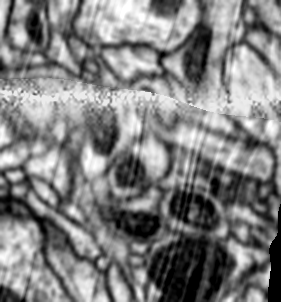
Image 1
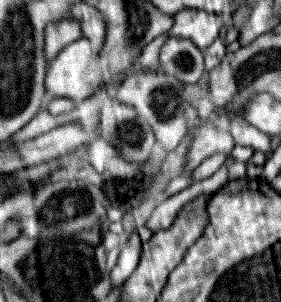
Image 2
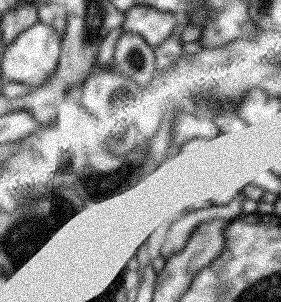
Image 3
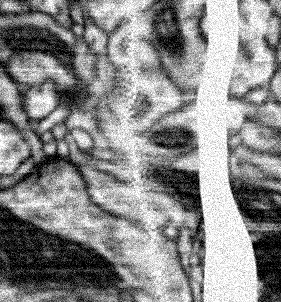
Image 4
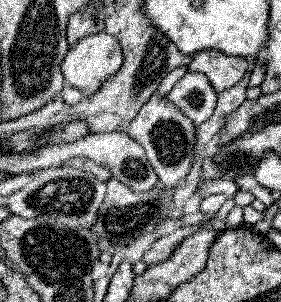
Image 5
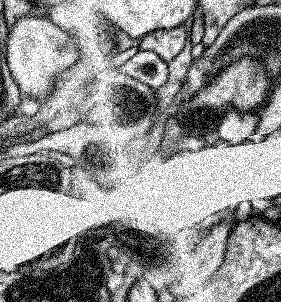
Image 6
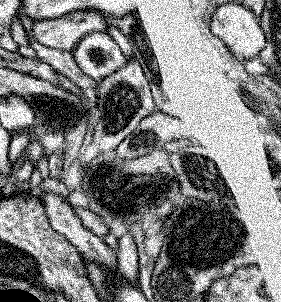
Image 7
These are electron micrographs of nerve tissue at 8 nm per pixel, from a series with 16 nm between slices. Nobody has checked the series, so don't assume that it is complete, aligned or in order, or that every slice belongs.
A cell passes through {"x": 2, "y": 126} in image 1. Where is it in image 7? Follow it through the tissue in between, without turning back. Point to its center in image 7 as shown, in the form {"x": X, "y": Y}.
{"x": 13, "y": 110}

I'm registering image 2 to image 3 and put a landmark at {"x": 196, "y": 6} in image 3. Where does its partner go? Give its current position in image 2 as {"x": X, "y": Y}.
{"x": 236, "y": 5}

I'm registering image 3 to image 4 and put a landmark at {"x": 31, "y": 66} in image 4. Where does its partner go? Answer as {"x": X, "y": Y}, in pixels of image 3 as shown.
{"x": 280, "y": 77}

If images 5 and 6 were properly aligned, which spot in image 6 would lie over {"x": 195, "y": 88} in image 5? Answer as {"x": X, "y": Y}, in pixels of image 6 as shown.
{"x": 145, "y": 62}

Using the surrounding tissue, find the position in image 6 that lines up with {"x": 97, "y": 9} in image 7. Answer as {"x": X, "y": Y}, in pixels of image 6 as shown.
{"x": 147, "y": 33}

